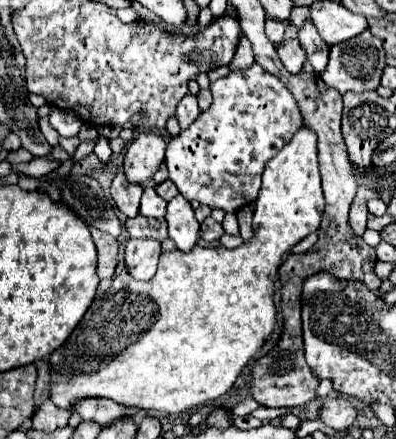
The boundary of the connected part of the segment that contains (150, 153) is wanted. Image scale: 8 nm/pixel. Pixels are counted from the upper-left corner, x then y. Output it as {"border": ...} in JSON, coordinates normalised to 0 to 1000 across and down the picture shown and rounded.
{"border":[[[356,303],[326,335],[311,362],[311,394],[326,417],[366,417],[386,408],[412,371],[422,326],[402,303]]]}

